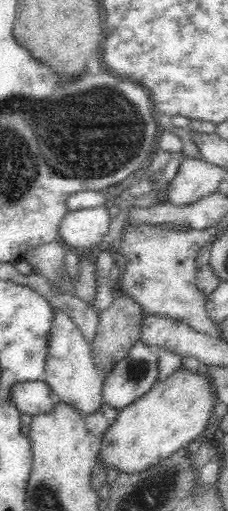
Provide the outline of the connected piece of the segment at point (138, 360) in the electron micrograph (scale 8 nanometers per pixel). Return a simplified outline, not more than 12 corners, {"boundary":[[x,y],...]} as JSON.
{"boundary":[[140,340],[103,380],[120,412],[152,389],[158,354]]}

